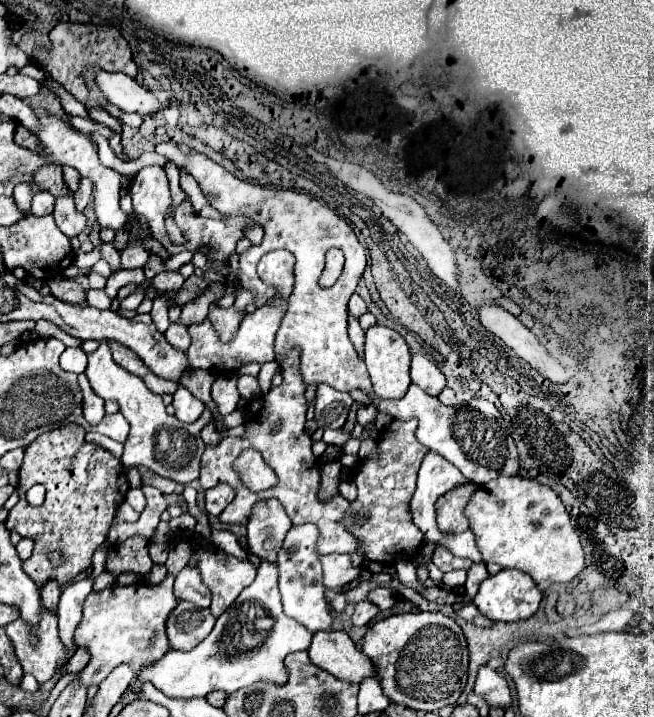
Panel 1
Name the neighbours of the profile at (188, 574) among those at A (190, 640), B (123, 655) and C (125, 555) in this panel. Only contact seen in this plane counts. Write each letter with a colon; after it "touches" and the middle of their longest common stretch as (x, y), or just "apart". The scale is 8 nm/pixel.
A: touches (194, 604)
B: touches (173, 590)
C: apart

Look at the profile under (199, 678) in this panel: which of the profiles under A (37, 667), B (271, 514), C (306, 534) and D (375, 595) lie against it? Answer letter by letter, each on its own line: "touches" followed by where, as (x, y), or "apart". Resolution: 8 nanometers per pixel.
A: apart
B: touches (268, 562)
C: touches (282, 604)
D: apart

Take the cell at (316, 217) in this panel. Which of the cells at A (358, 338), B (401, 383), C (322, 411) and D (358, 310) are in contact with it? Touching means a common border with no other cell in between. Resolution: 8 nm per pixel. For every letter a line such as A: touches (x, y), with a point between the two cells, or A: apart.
A: touches (351, 340)
B: touches (369, 376)
C: touches (333, 387)
D: touches (348, 302)

